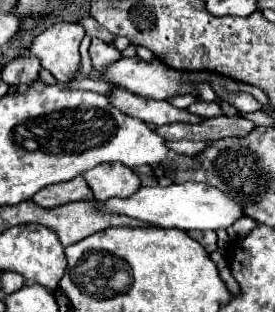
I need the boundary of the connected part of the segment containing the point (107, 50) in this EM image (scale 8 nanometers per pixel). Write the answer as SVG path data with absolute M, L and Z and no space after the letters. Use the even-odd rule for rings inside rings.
M92 39L90 57L92 57L92 67L102 69L104 65L112 63L114 59L120 59L120 51L114 45L108 45L108 43L100 41L100 39Z

